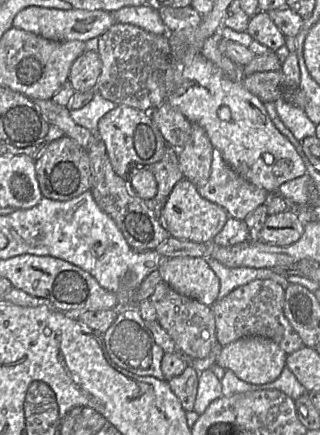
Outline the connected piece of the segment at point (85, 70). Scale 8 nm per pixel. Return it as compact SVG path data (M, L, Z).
M84 51L72 64L68 82L76 92L95 90L102 69L98 52Z

